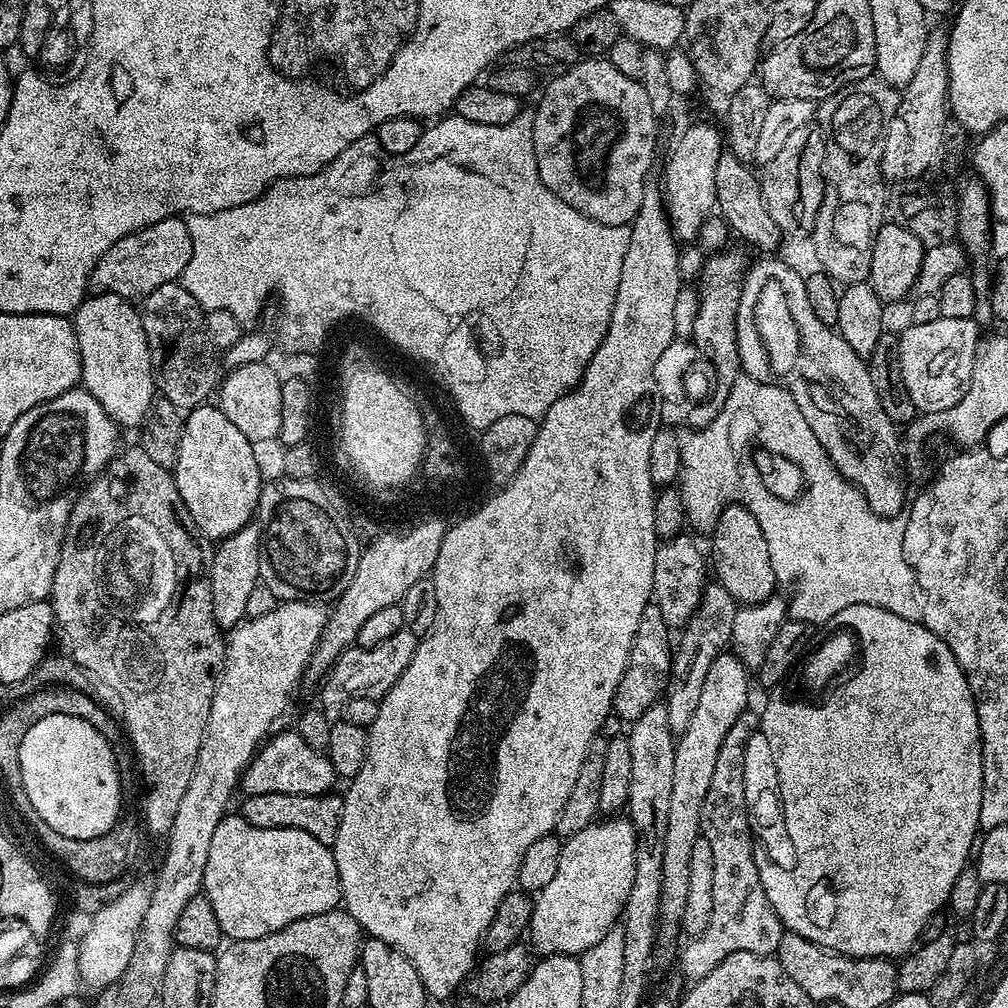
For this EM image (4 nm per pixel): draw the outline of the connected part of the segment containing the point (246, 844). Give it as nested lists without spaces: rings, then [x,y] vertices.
[[[226,814],[214,830],[210,854],[206,858],[206,874],[202,895],[214,906],[221,933],[229,941],[262,938],[274,934],[298,918],[333,911],[341,903],[338,866],[329,845],[318,842],[306,830],[293,828],[259,828],[250,826],[239,814]]]

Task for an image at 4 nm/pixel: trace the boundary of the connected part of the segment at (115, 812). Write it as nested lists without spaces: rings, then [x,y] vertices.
[[[50,714],[42,722],[34,722],[20,743],[18,762],[21,764],[22,786],[26,797],[37,810],[47,826],[64,834],[67,838],[90,840],[104,836],[117,827],[120,816],[120,772],[116,769],[113,745],[102,738],[100,732],[82,722],[77,716]]]

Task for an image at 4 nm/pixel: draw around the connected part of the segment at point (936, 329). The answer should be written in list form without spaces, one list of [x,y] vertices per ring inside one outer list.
[[[937,315],[936,320],[924,320],[921,324],[912,324],[905,332],[899,333],[898,362],[902,382],[906,386],[906,394],[910,394],[910,402],[914,402],[917,413],[945,412],[955,406],[968,392],[968,384],[972,381],[972,371],[976,361],[976,346],[982,339],[981,325],[975,319],[946,318]]]

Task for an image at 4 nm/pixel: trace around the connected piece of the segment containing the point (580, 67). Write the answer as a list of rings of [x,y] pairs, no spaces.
[[[582,58],[566,74],[553,76],[547,81],[548,84],[539,93],[540,101],[532,112],[532,133],[534,134],[534,154],[538,162],[538,174],[542,182],[562,202],[574,206],[583,216],[588,216],[591,220],[597,220],[603,224],[626,224],[631,225],[632,219],[638,214],[638,206],[642,206],[642,194],[646,185],[649,183],[648,171],[652,168],[652,159],[656,156],[656,120],[658,114],[650,106],[650,98],[646,98],[646,90],[640,84],[639,80],[626,78],[619,70],[614,70],[614,66],[606,58]]]

